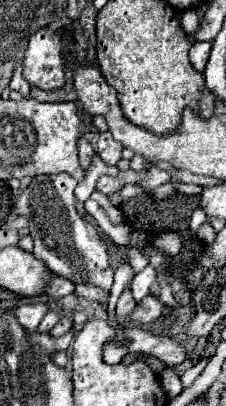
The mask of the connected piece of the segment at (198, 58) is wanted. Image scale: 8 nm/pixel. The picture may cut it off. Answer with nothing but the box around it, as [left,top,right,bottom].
[190,42,210,72]

